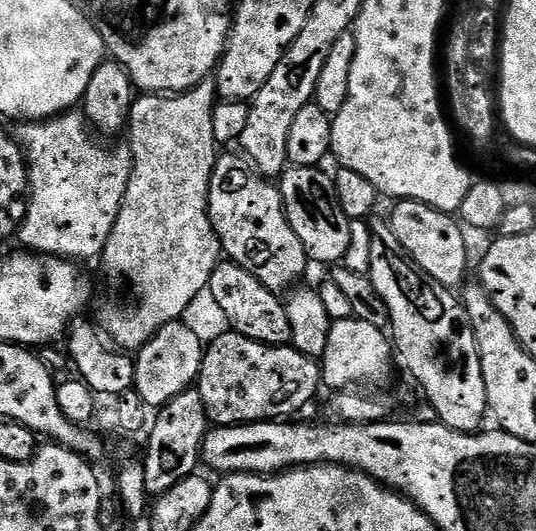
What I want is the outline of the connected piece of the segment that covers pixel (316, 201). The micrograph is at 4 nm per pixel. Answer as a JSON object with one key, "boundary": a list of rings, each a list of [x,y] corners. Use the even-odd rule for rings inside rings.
{"boundary":[[[289,166],[279,175],[279,189],[283,208],[295,236],[303,240],[303,248],[316,262],[337,264],[344,259],[347,243],[351,240],[351,219],[343,212],[337,199],[332,177],[315,166]]]}

